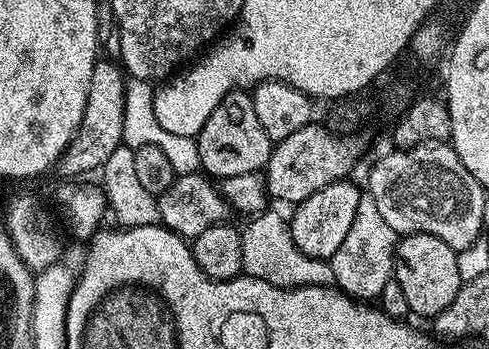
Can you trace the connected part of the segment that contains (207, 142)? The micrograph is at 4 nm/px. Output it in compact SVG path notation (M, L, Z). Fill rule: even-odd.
M242 88L228 92L228 96L216 104L196 141L202 161L201 169L214 180L240 176L243 172L259 173L270 159L272 149L268 132L264 132L260 119L256 117L253 97Z

